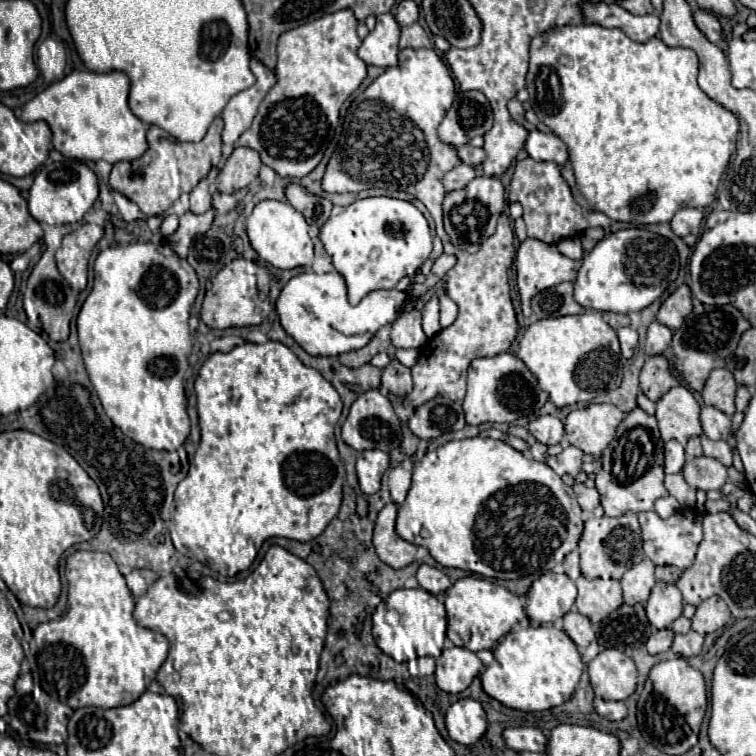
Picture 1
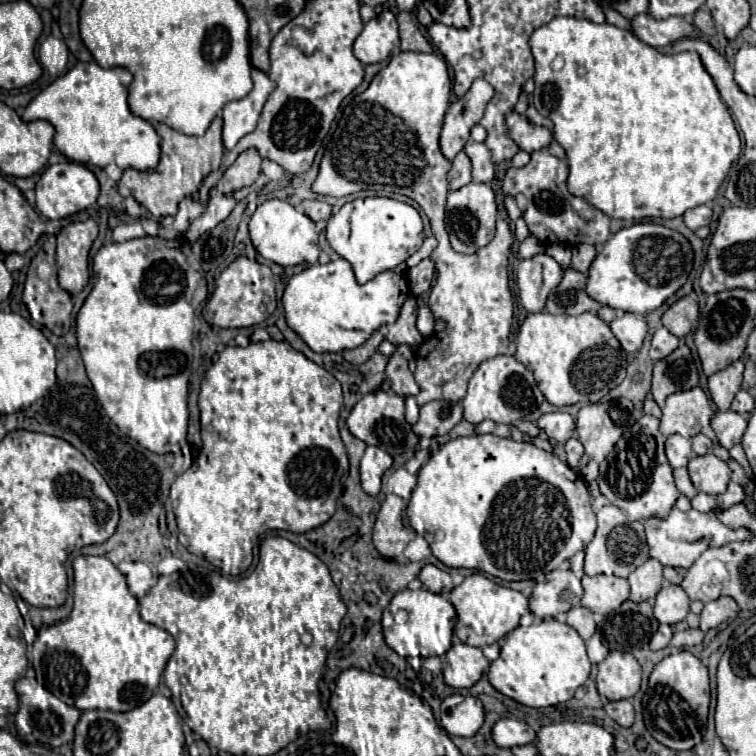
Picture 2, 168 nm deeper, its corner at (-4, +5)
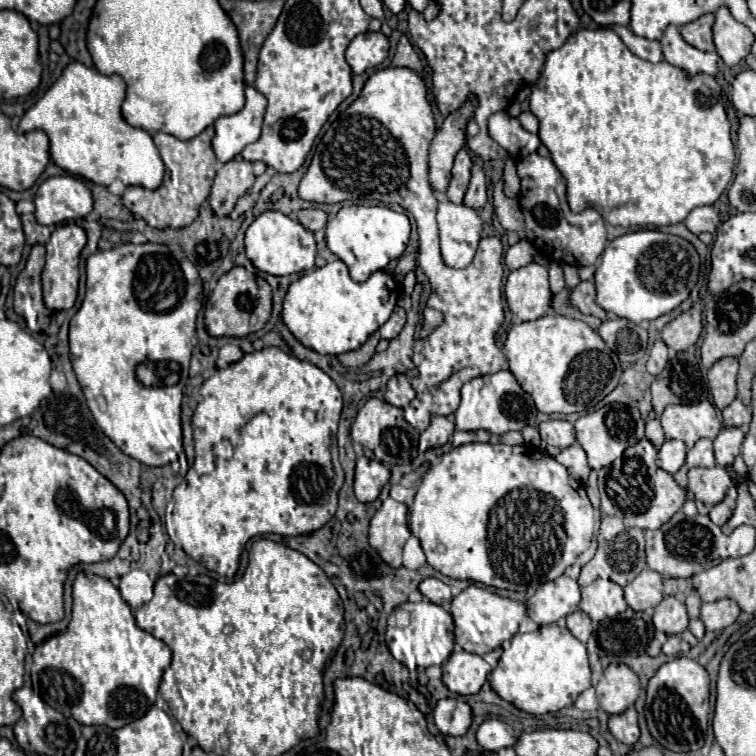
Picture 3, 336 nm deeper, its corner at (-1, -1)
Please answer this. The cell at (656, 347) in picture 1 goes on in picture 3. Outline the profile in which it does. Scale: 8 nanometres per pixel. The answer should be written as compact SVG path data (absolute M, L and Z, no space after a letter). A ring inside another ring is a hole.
M658 338L650 350L650 356L648 356L648 364L646 364L648 372L654 376L660 374L664 370L666 362L668 362L668 346L664 344L662 338Z

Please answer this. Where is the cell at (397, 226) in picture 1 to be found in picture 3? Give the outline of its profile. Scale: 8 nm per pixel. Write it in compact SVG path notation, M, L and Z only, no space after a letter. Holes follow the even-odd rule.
M342 206L342 210L326 224L326 242L350 270L354 282L366 282L374 272L384 270L390 260L404 254L410 240L410 220L404 212L388 206Z

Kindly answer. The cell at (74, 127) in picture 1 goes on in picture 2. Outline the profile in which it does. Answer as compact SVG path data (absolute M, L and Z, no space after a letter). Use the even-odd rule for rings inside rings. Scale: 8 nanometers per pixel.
M77 62L67 74L59 76L53 84L49 84L41 94L37 94L23 112L25 122L47 120L55 126L55 146L57 150L73 162L83 162L91 166L105 168L115 162L121 170L153 170L155 162L159 162L159 136L155 128L131 114L127 106L127 90L133 76L125 68L101 68L97 62Z

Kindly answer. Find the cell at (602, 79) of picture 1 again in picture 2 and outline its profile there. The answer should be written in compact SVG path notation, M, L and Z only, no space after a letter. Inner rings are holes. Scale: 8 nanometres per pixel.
M553 18L549 24L545 24L533 32L529 44L531 44L531 52L535 56L535 66L537 66L537 72L533 78L535 80L535 92L533 92L535 108L539 110L539 114L547 116L553 122L553 140L559 142L565 150L567 164L569 164L567 188L571 190L571 194L585 198L591 206L605 212L607 216L623 218L623 220L627 220L627 218L635 218L635 220L639 220L639 218L675 218L675 216L681 216L689 208L711 202L717 196L717 190L723 184L725 176L729 174L733 160L737 160L737 156L741 152L741 142L739 142L739 134L733 124L733 118L731 118L725 102L721 100L719 90L717 90L713 78L709 76L709 72L705 70L697 52L681 52L681 54L665 56L623 28L617 28L607 22L595 24L591 20L577 20L577 18Z

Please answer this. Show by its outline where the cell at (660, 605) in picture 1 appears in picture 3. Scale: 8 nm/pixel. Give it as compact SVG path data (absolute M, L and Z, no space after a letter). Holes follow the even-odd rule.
M664 596L654 608L654 626L664 634L680 634L688 628L686 604L676 596Z

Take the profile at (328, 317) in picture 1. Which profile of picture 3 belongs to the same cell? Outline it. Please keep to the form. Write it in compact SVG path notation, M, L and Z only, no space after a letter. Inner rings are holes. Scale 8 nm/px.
M342 260L330 262L316 272L304 274L292 282L286 298L282 318L288 330L308 348L318 354L338 356L342 352L358 350L368 336L386 324L398 300L398 282L390 272L374 272L366 282L354 282Z

